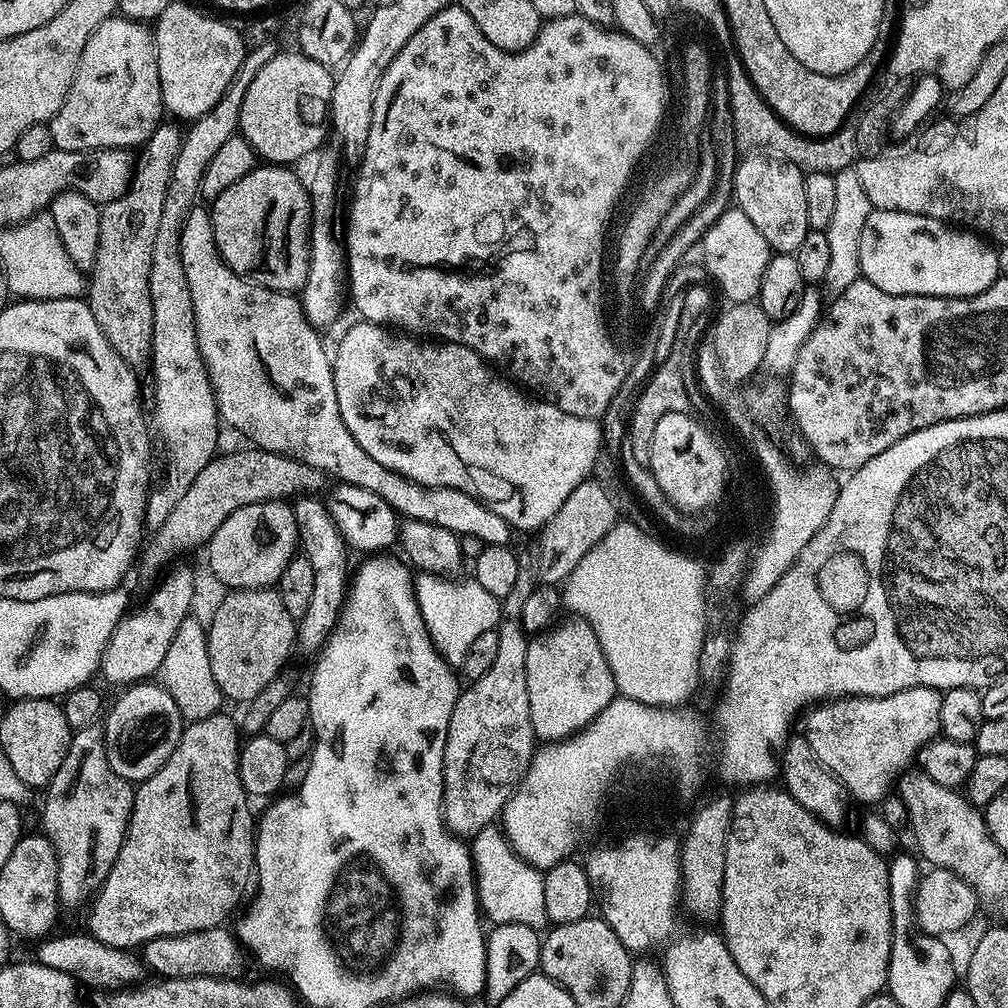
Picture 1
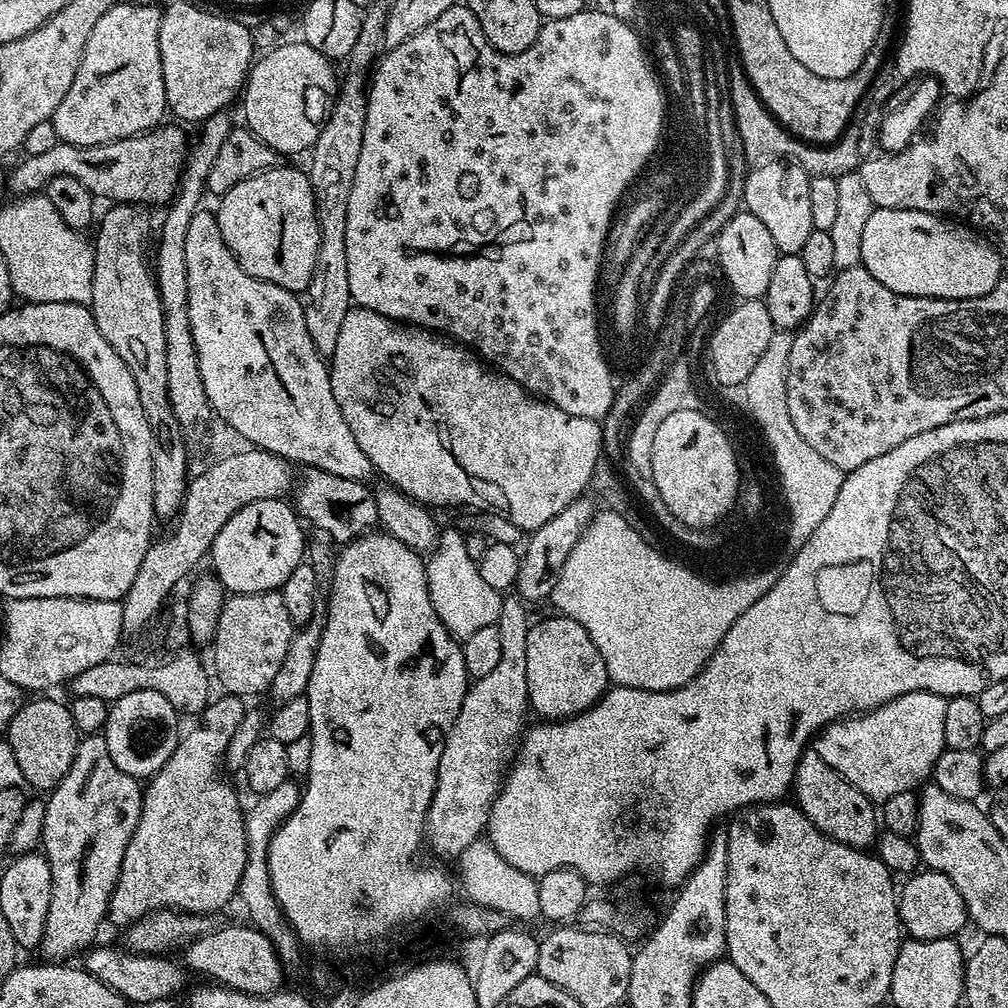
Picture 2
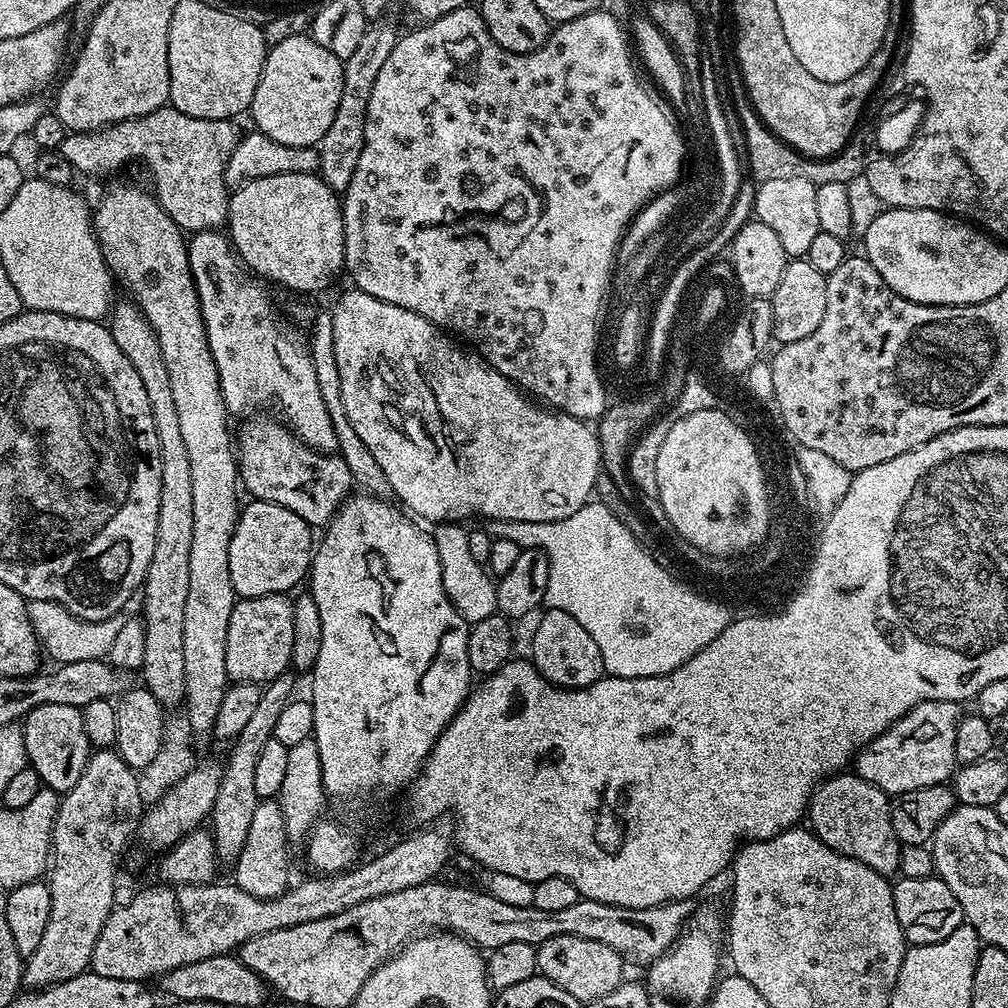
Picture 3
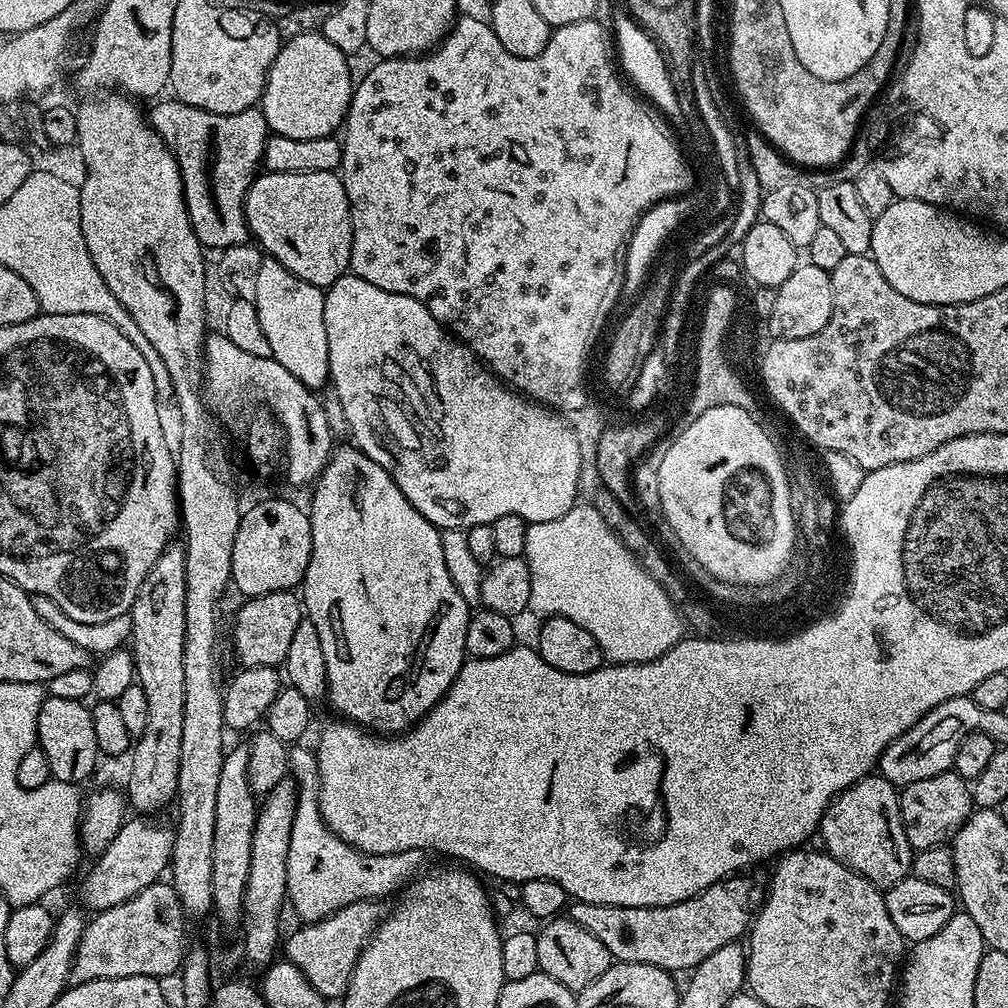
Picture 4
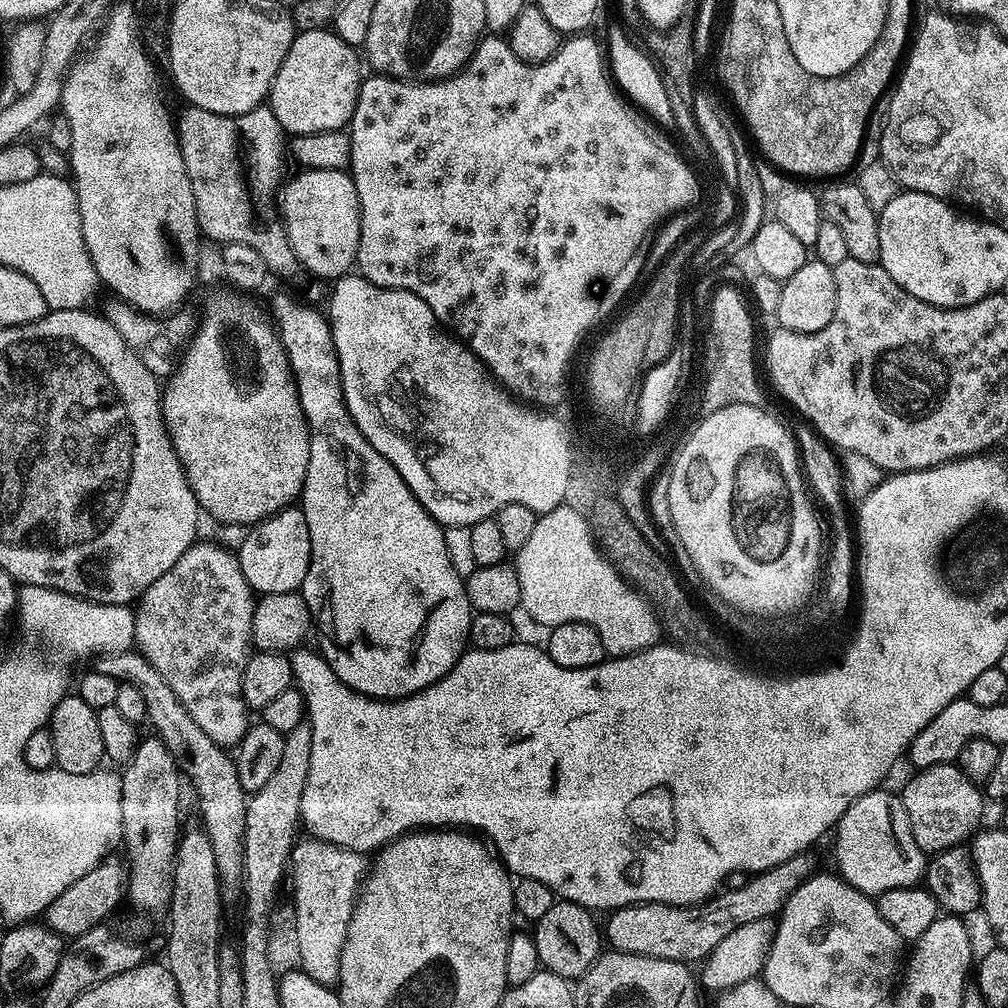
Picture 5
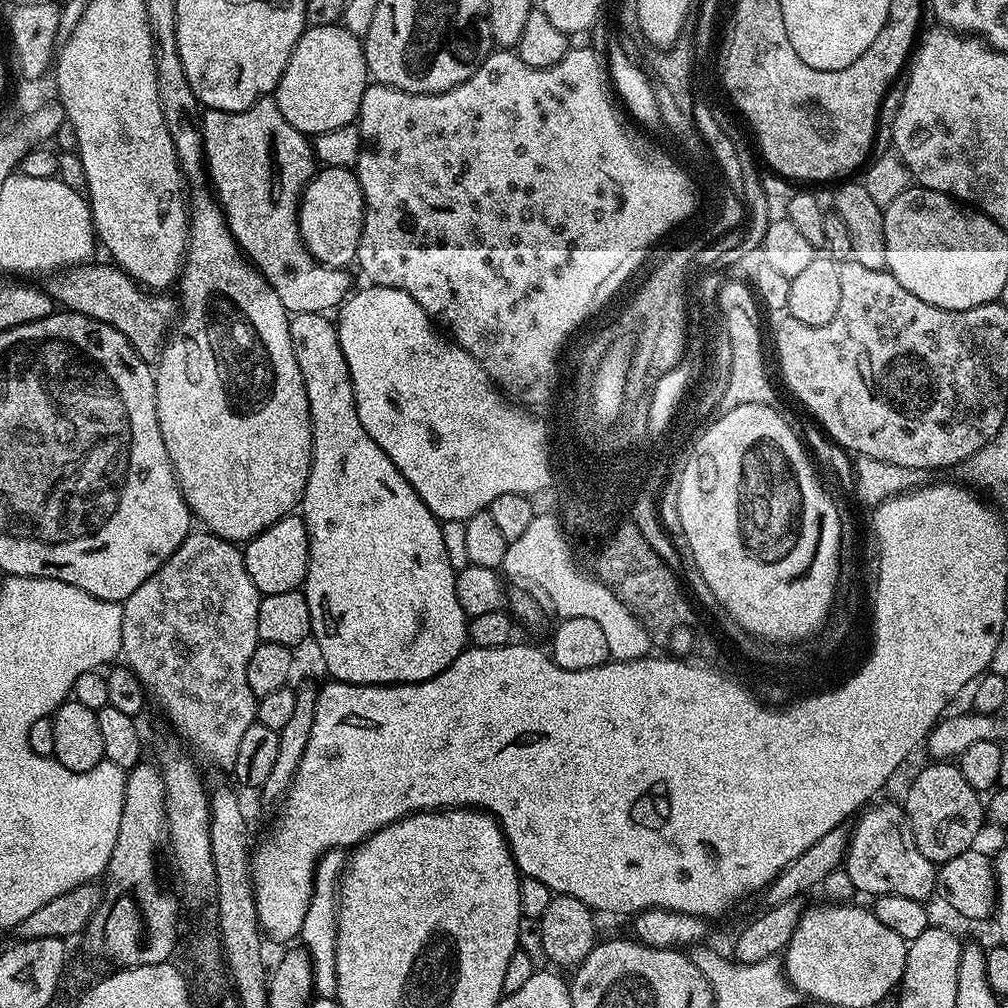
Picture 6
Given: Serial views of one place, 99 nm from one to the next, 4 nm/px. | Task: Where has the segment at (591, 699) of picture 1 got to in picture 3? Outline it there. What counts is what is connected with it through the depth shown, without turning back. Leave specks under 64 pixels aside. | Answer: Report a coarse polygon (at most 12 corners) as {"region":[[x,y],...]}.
{"region":[[541,611],[530,659],[550,683],[585,688],[605,675],[586,626]]}

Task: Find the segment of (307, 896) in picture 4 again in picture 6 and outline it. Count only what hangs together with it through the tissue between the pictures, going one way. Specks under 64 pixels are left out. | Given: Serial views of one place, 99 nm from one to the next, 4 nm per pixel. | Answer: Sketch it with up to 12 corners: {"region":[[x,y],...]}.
{"region":[[341,849],[316,864],[299,941],[312,962],[313,993],[337,994]]}

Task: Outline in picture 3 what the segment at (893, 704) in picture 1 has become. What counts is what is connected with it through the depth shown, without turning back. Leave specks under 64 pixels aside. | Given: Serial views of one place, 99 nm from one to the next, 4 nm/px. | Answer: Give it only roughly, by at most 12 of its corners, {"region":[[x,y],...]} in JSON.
{"region":[[924,700],[856,753],[889,797],[958,767],[954,700]]}

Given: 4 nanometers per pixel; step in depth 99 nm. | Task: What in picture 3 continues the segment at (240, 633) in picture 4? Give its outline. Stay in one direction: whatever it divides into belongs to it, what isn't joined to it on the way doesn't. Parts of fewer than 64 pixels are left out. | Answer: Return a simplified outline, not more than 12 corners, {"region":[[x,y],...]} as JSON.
{"region":[[237,599],[229,681],[267,686],[289,671],[293,601]]}

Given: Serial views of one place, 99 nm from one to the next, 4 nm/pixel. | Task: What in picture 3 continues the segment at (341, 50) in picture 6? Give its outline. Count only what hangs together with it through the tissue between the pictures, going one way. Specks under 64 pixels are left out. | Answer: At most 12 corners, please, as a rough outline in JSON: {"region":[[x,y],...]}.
{"region":[[311,35],[271,45],[250,117],[285,146],[319,145],[344,61]]}

